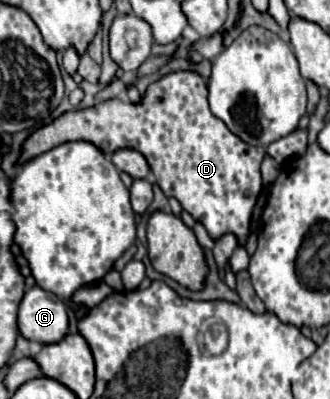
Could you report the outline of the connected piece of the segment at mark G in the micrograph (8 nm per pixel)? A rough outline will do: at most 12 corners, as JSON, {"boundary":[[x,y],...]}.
{"boundary":[[33,286],[19,306],[19,332],[39,344],[67,334],[65,304]]}

